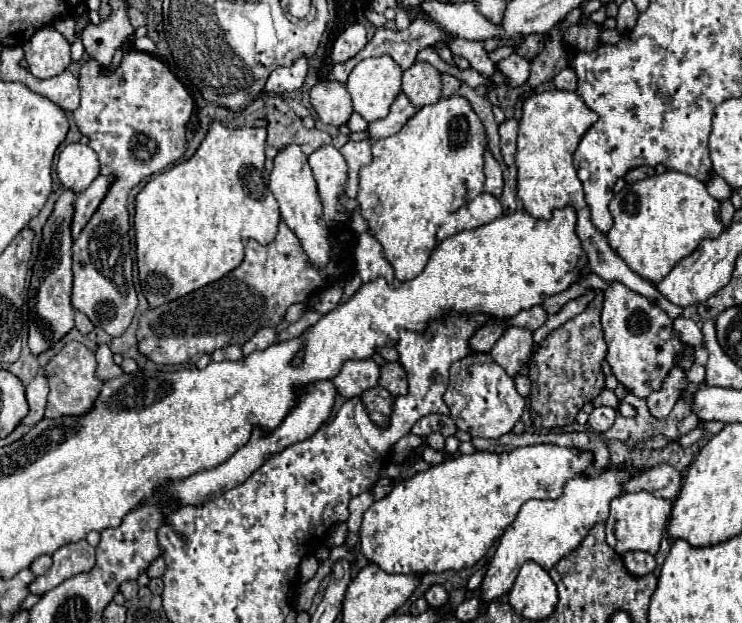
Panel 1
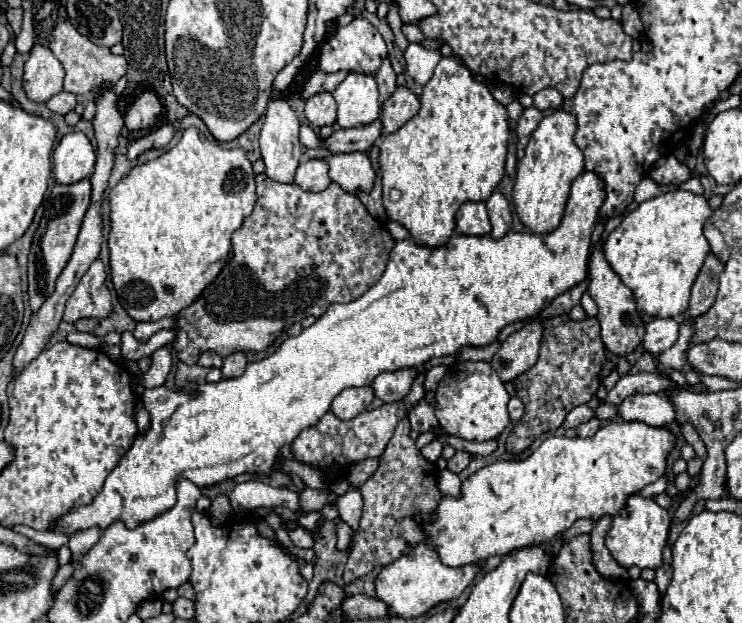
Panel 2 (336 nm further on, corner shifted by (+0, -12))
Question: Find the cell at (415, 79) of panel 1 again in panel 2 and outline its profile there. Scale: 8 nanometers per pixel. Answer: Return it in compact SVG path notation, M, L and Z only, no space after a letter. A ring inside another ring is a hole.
M406 86L396 88L394 94L382 104L380 120L382 120L382 136L388 136L396 132L400 126L404 126L416 112L420 110L420 100L416 94L412 94Z

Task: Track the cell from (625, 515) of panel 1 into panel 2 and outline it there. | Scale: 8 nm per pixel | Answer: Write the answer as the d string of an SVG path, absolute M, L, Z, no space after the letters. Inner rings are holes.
M632 496L626 504L628 516L616 516L612 520L612 526L606 536L606 548L614 556L614 560L624 566L638 566L640 570L644 568L660 568L662 566L662 550L668 538L668 528L670 528L670 514L660 508L652 498L642 498L642 496Z

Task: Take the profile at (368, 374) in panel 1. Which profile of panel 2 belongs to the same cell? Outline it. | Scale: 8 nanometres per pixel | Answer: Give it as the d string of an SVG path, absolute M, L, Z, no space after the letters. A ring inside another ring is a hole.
M402 368L402 370L394 370L394 372L382 372L380 376L376 376L372 388L374 394L382 400L382 402L396 402L402 400L410 388L412 388L412 380L416 380L416 368Z

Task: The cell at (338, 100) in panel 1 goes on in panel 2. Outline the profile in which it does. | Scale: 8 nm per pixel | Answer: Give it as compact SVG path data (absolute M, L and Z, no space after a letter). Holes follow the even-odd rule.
M330 92L316 94L306 100L306 118L314 126L332 126L336 120L336 102Z

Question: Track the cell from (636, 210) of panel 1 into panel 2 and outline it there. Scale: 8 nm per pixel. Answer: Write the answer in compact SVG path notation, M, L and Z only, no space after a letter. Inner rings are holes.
M670 190L642 202L610 232L604 244L606 260L632 290L638 312L656 318L676 318L686 312L690 288L710 252L710 244L704 236L704 222L710 214L712 210L704 196L686 190Z

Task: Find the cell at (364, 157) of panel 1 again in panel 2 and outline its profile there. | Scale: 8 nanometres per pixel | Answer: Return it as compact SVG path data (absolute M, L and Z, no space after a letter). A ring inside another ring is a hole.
M350 152L350 154L334 154L328 160L330 178L338 182L346 192L366 190L370 192L374 186L374 170L364 152Z

